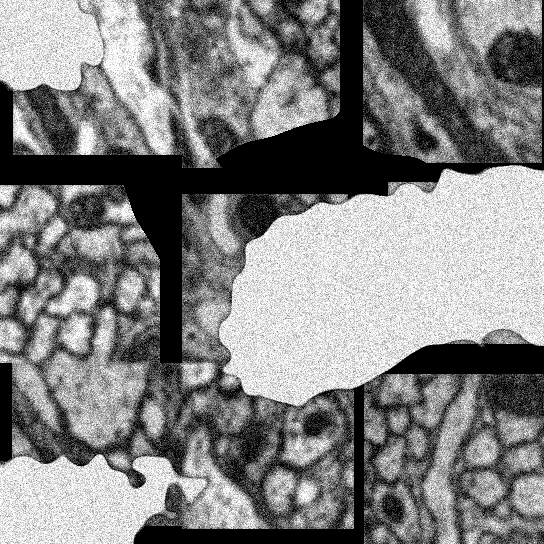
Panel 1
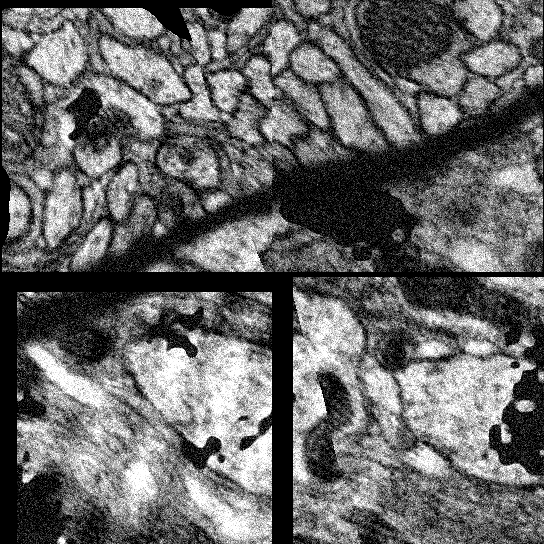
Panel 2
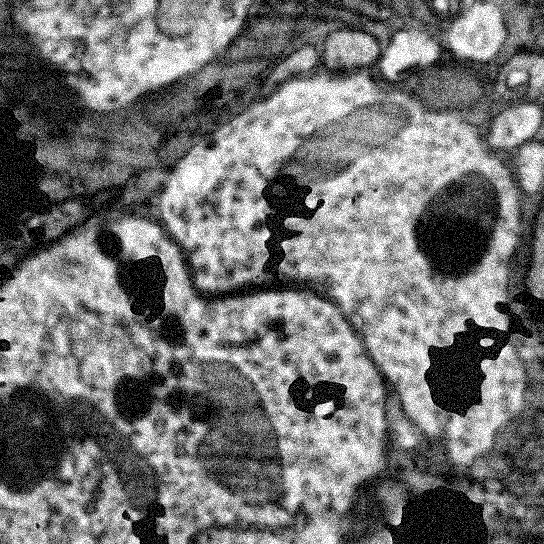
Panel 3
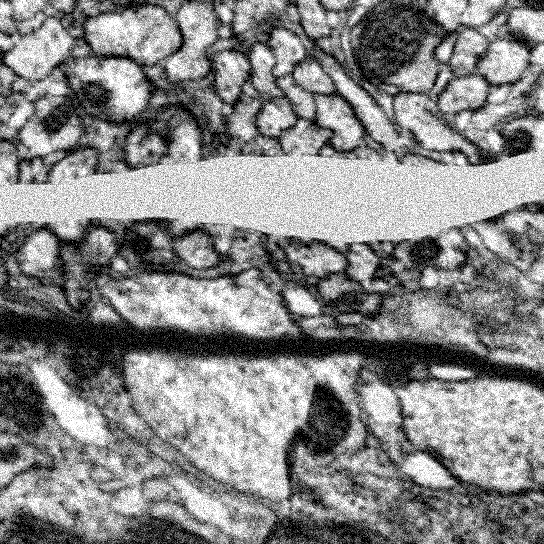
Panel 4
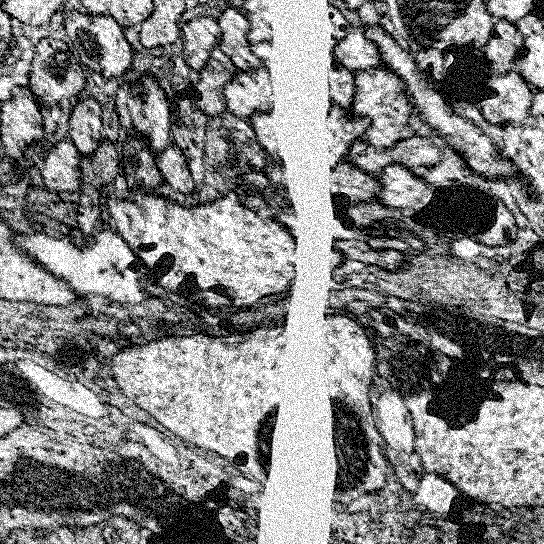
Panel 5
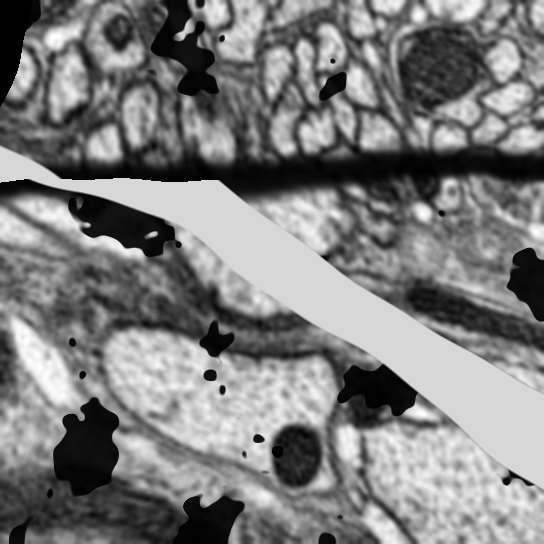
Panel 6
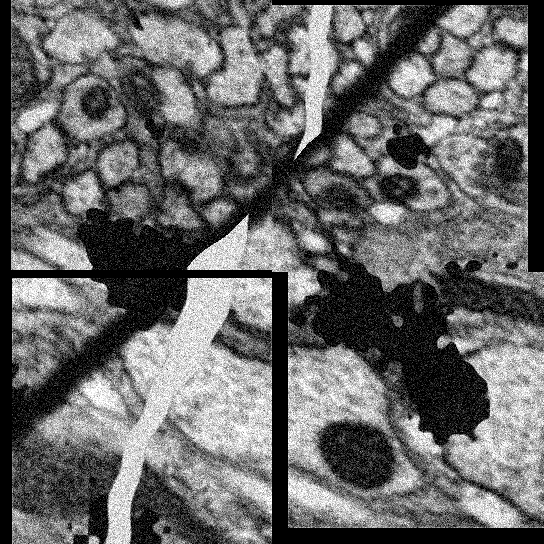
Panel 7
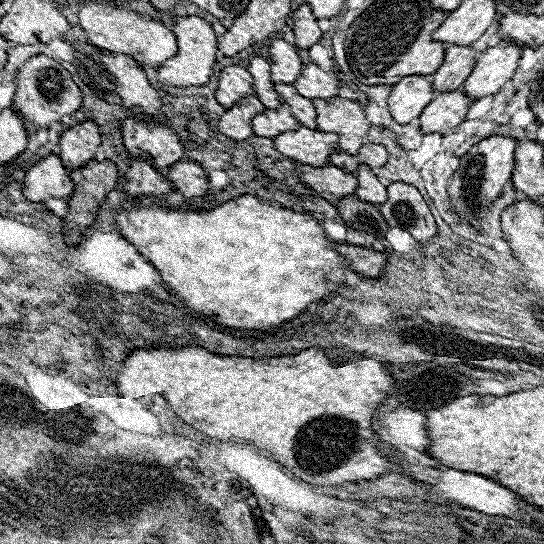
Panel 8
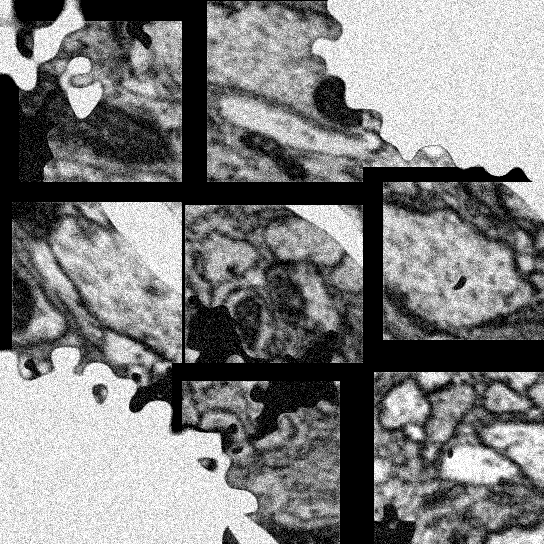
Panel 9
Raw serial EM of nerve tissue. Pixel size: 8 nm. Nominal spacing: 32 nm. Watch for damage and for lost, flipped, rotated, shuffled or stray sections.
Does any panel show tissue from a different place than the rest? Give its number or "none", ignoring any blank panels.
3

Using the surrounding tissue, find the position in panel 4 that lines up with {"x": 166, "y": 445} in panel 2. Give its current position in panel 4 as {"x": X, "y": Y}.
{"x": 161, "y": 464}

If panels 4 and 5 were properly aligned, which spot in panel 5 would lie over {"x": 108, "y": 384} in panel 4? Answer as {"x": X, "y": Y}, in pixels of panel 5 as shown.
{"x": 92, "y": 374}

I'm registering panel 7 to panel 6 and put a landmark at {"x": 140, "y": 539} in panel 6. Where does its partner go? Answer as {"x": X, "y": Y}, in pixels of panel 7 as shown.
{"x": 178, "y": 537}

